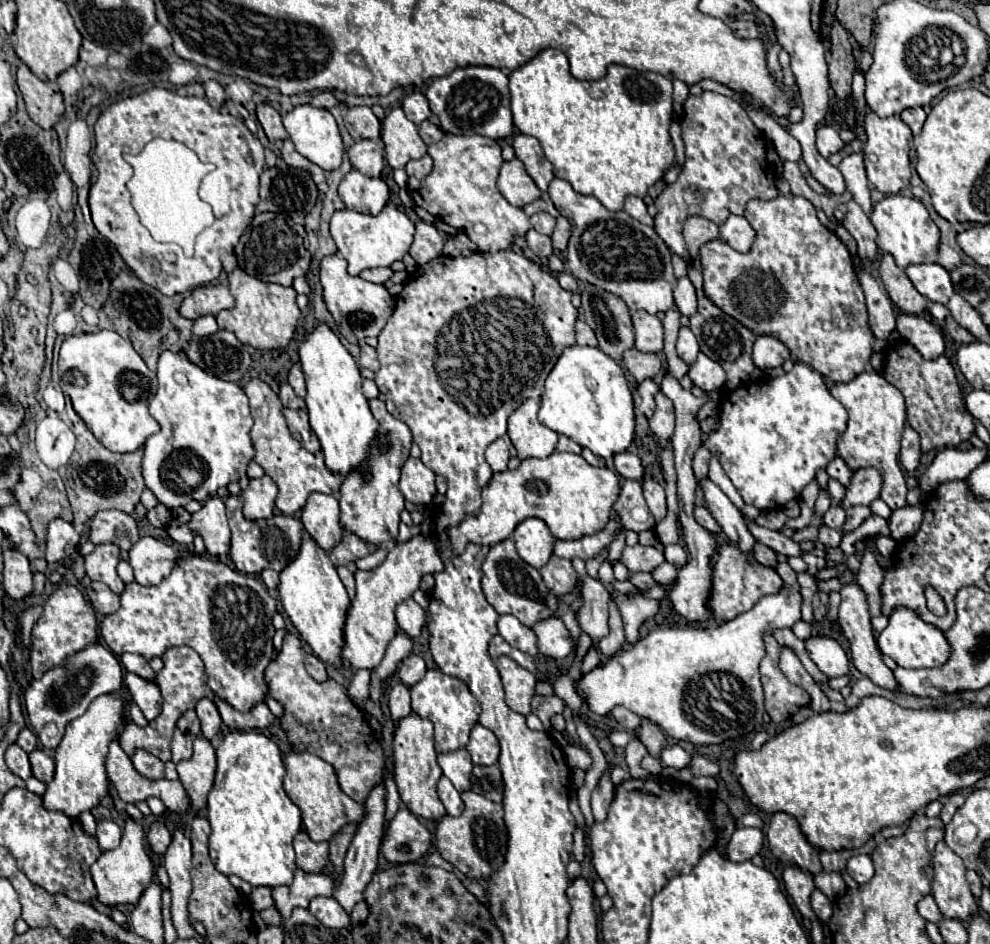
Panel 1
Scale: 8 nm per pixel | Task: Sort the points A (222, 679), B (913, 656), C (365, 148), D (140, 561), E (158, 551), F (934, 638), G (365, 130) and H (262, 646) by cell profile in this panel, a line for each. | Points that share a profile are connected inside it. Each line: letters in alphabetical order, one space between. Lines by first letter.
A H
B F
C
D E
G

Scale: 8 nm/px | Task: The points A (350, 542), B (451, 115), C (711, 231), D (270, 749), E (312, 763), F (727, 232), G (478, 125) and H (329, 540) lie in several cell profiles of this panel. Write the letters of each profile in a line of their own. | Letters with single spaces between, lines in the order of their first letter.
A
B G
C
D
E
F
H

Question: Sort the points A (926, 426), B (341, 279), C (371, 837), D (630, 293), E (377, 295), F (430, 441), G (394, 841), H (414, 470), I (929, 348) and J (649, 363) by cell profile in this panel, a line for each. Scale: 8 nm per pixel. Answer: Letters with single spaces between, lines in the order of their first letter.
A
B E
C
D
F
G
H
I
J

